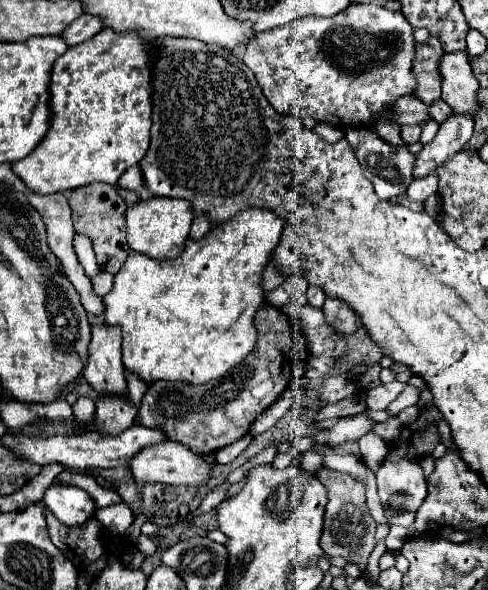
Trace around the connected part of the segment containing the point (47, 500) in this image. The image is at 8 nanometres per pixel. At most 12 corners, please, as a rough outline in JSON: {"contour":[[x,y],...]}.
{"contour":[[47,488],[43,504],[65,526],[81,526],[95,512],[85,490]]}

